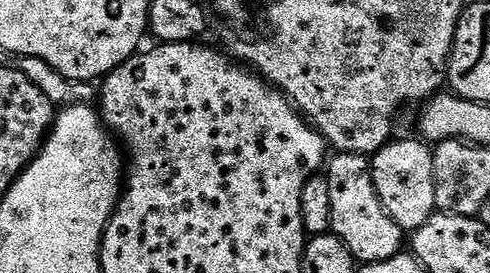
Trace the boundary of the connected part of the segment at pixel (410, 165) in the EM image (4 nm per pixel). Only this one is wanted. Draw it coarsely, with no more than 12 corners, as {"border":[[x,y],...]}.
{"border":[[394,138],[371,157],[405,234],[437,212],[433,148]]}

